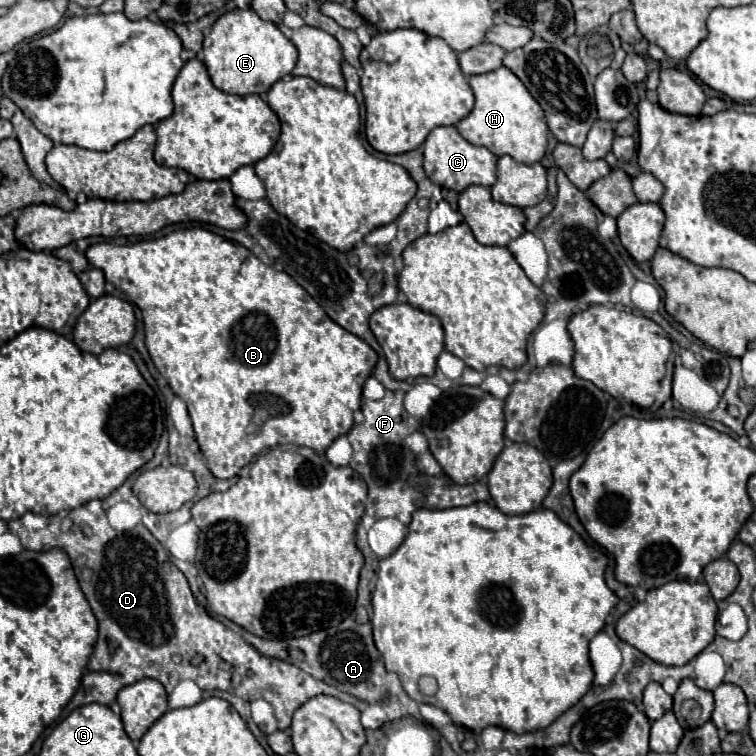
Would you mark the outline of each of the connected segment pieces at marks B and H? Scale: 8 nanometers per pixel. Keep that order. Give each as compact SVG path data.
M188 228L188 230L178 230L170 232L168 236L162 238L152 238L152 240L142 240L132 246L116 246L109 242L94 244L88 248L86 258L92 266L100 268L106 276L108 282L112 282L116 288L122 288L126 294L128 302L136 304L142 310L144 316L144 330L146 330L146 348L150 352L150 358L158 372L168 380L170 388L178 398L182 398L188 406L188 414L194 424L196 432L196 442L200 444L202 456L208 464L208 470L216 478L234 478L238 472L250 464L250 460L264 448L272 448L278 444L294 444L294 446L306 446L316 452L326 450L332 440L338 436L346 434L352 424L354 424L354 412L360 408L360 394L362 394L362 384L364 380L372 374L372 368L378 360L376 352L356 334L344 330L338 326L330 316L322 310L322 306L304 292L300 284L296 284L286 272L278 272L272 266L266 266L260 262L254 254L250 254L244 246L234 244L224 240L222 236L204 230L204 228Z
M506 66L486 74L470 76L468 84L476 102L472 112L456 124L460 136L474 146L488 148L496 156L508 154L522 164L540 162L548 146L548 128L542 108L526 90L526 86Z

